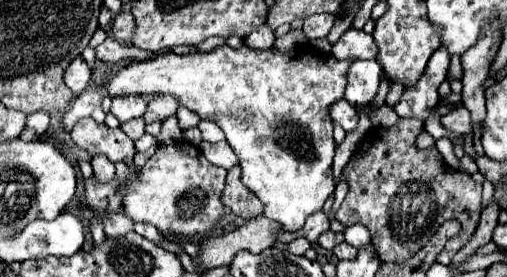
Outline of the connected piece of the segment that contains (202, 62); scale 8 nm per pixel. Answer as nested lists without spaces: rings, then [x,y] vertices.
[[[221,45],[209,53],[189,55],[159,55],[147,61],[135,61],[123,67],[109,79],[109,97],[117,95],[173,95],[179,103],[195,111],[201,119],[215,121],[243,169],[241,181],[265,203],[265,217],[281,223],[285,231],[299,231],[305,219],[319,211],[327,197],[335,191],[333,181],[333,157],[337,143],[333,139],[333,121],[329,107],[343,97],[347,85],[347,69],[353,59],[333,59],[329,53],[321,53],[313,47],[295,47],[279,53],[277,49],[251,49],[241,45],[239,49]]]

